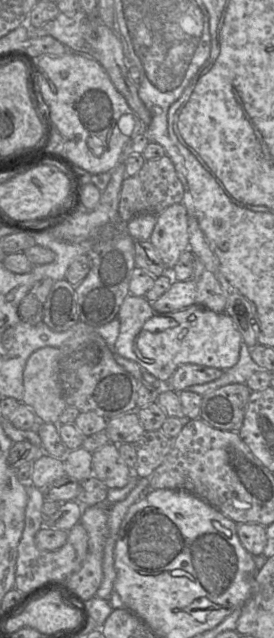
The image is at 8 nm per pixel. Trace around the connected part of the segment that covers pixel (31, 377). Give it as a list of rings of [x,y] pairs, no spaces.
[[[40,348],[30,355],[23,372],[22,403],[45,423],[58,424],[67,407],[59,383],[60,358],[60,348]]]

